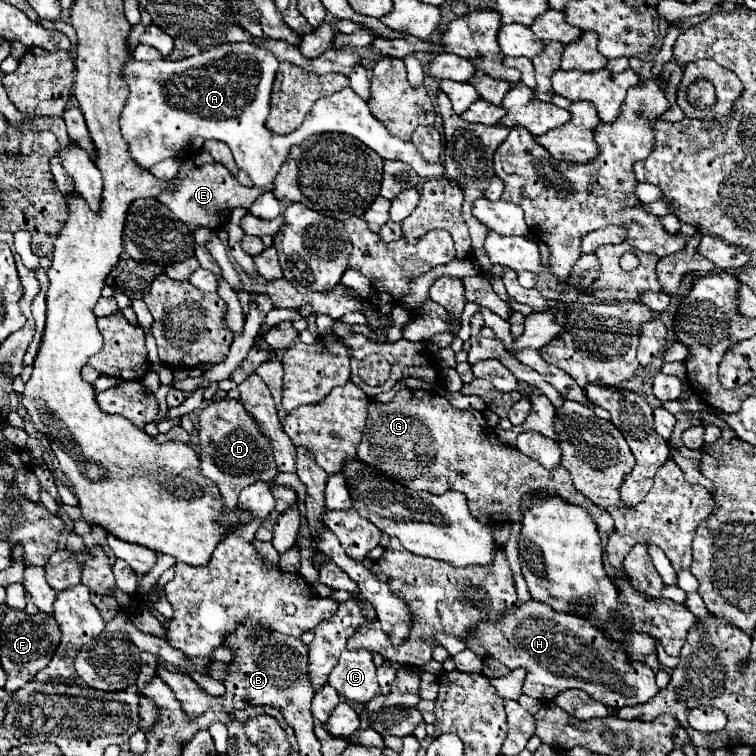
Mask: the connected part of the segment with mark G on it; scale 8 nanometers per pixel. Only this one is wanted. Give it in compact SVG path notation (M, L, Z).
M404 388L396 392L396 396L388 404L368 404L368 418L362 432L362 440L358 446L358 460L366 466L378 470L390 480L396 480L416 492L428 491L434 495L441 495L448 490L462 492L468 500L470 514L480 520L482 524L496 526L504 522L520 522L520 500L526 494L544 488L548 494L560 494L566 502L582 506L596 522L600 534L608 534L614 530L614 520L602 508L596 508L588 498L576 492L572 478L568 476L566 468L546 470L536 460L518 452L518 448L506 446L498 440L496 432L486 424L486 418L478 410L458 410L446 398L438 396L430 390L410 390Z

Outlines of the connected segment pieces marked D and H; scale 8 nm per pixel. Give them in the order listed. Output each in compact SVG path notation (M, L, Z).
M222 398L210 402L200 418L198 418L198 438L200 438L200 468L206 478L210 478L226 504L226 508L234 508L238 502L238 494L248 484L256 480L272 482L278 474L276 462L272 460L272 448L268 448L268 440L260 436L260 428L256 428L256 420L244 412L240 400Z
M528 600L506 610L500 620L482 620L472 628L466 646L484 658L498 660L508 670L524 668L526 680L522 694L540 702L554 700L560 692L578 688L614 708L644 704L658 694L654 672L642 662L628 660L628 652L606 638L588 620L574 614L556 612L552 606Z

